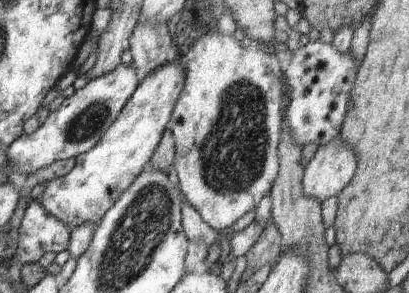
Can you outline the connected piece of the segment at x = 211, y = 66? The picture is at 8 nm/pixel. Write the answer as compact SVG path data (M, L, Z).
M204 32L201 38L197 38L191 44L190 50L195 53L193 59L181 61L185 74L185 84L183 90L175 102L171 119L169 120L169 130L174 139L175 160L174 166L177 172L177 180L181 186L181 192L187 203L199 212L199 215L213 230L219 232L231 227L239 218L243 217L247 212L257 209L262 198L271 192L271 188L279 174L279 156L278 147L281 142L281 126L283 126L283 108L286 108L283 98L286 91L286 81L284 76L285 63L283 54L278 52L265 51L257 46L249 46L245 42L241 42L235 36L227 36L221 32Z

